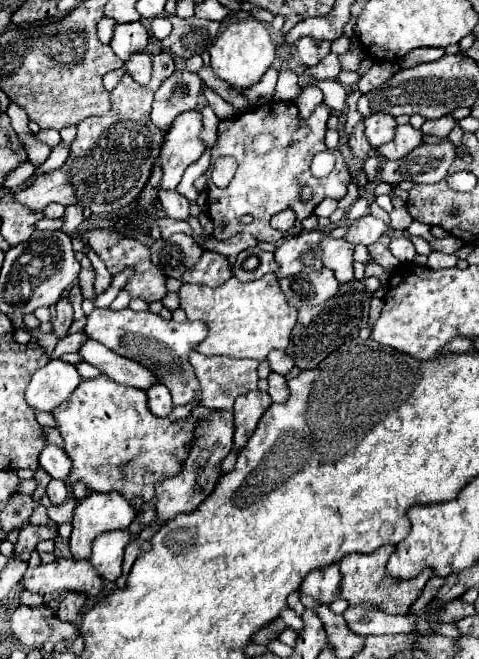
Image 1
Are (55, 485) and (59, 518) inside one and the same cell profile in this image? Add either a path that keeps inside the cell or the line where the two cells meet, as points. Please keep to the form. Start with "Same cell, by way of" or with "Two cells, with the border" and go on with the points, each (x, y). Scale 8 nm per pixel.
Two cells, with the border (53, 505), (59, 506), (60, 504), (63, 504), (71, 496)

